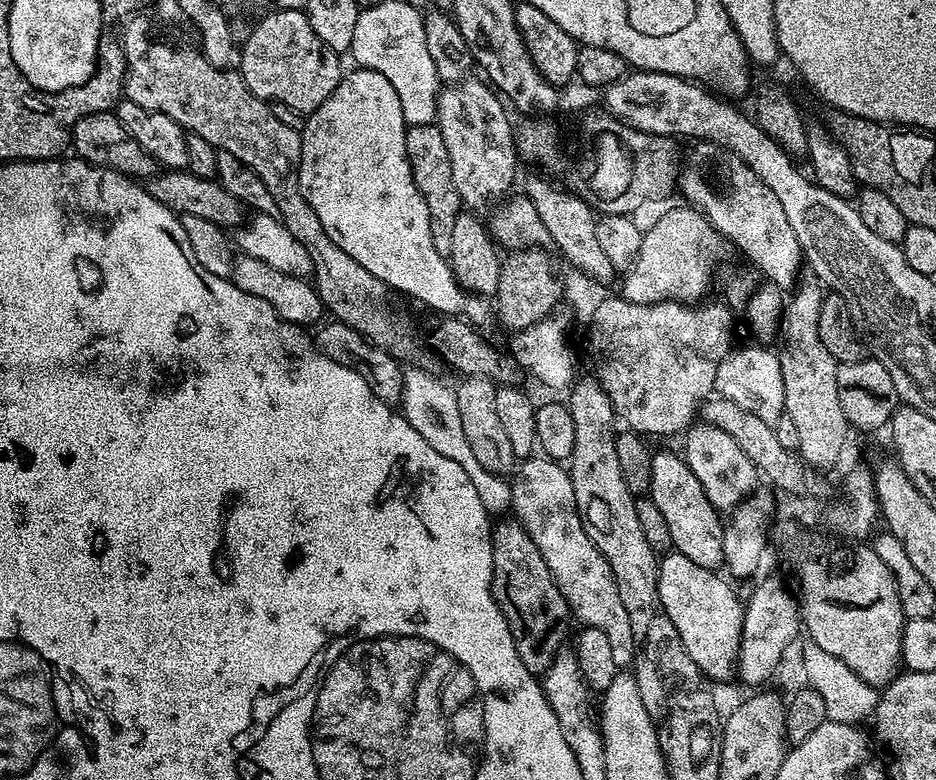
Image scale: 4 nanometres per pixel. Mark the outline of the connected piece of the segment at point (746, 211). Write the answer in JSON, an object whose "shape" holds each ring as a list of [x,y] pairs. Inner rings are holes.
{"shape":[[[696,142],[691,147],[685,156],[683,153],[678,168],[678,192],[712,223],[727,243],[729,240],[734,247],[741,248],[745,258],[762,275],[769,276],[773,285],[791,285],[802,253],[798,238],[794,238],[794,230],[790,230],[790,221],[782,210],[782,202],[774,198],[770,186],[766,186],[766,182],[762,182],[762,178],[738,158],[738,154],[717,144]]]}

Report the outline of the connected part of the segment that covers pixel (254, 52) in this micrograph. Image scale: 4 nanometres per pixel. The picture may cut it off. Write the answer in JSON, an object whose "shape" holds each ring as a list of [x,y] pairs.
{"shape":[[[277,7],[276,12],[265,11],[265,16],[257,22],[252,28],[252,33],[245,38],[244,44],[240,48],[241,64],[239,66],[240,77],[246,82],[248,89],[258,98],[267,100],[273,105],[285,104],[292,112],[301,112],[307,114],[318,110],[330,94],[338,86],[342,75],[340,68],[341,57],[318,34],[314,34],[313,28],[308,21],[308,15],[299,8],[282,8]]]}

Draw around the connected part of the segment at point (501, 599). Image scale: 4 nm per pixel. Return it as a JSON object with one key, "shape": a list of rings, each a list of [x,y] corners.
{"shape":[[[497,519],[492,525],[492,597],[502,618],[506,618],[518,658],[522,658],[526,670],[542,674],[565,643],[570,621],[568,600],[558,590],[550,566],[546,566],[538,546],[534,546],[534,538],[526,534],[519,520],[506,519]]]}

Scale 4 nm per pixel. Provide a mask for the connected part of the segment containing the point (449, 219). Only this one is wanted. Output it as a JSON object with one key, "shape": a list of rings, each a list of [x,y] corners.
{"shape":[[[434,122],[431,124],[409,124],[404,129],[406,138],[406,158],[410,162],[410,174],[414,178],[414,186],[418,194],[422,194],[422,202],[426,202],[426,210],[430,214],[430,238],[434,242],[434,250],[448,258],[451,254],[454,222],[462,213],[462,197],[454,186],[454,166],[450,162],[450,153],[446,150],[446,138],[442,138],[442,130]]]}

